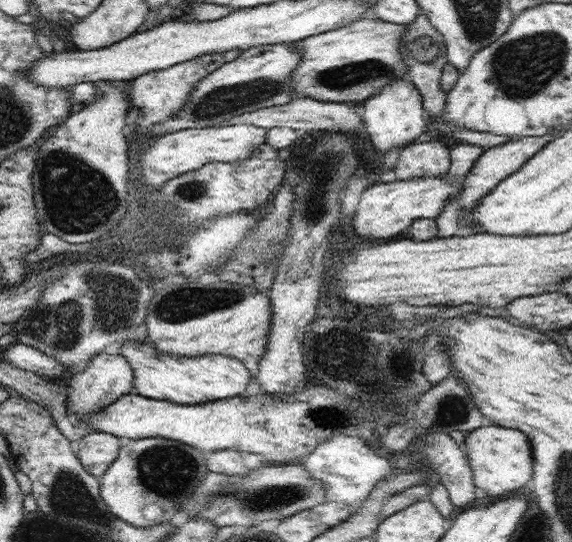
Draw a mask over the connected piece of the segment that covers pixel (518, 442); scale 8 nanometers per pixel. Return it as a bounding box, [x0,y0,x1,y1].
[465,425,534,498]

